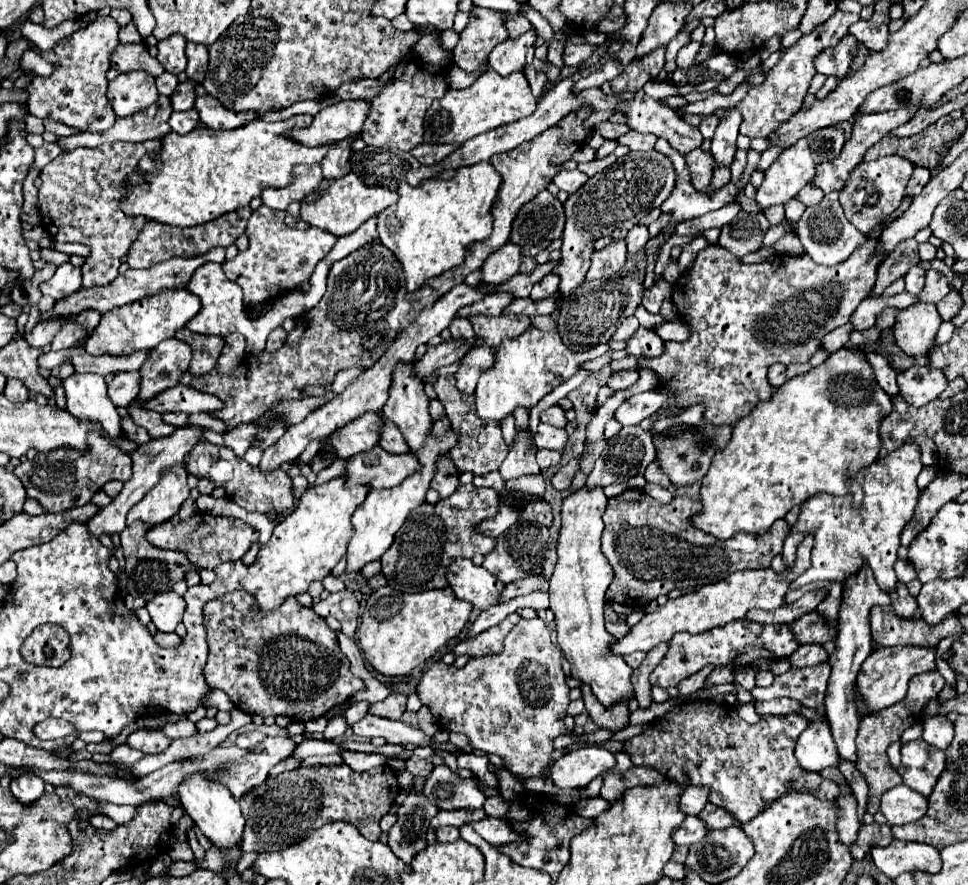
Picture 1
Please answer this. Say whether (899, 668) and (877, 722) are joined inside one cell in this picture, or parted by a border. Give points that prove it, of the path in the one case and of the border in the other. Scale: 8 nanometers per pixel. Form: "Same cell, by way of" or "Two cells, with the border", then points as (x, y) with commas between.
Two cells, with the border (867, 712), (872, 714), (882, 709), (891, 708), (896, 703), (903, 701), (909, 689), (910, 679), (914, 675), (936, 670)

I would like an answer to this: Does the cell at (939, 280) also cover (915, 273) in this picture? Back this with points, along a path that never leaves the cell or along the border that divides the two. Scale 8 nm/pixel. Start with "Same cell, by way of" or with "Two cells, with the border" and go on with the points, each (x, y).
Two cells, with the border (908, 293), (914, 295), (914, 297), (920, 297), (920, 294), (924, 290), (925, 285), (925, 271)

